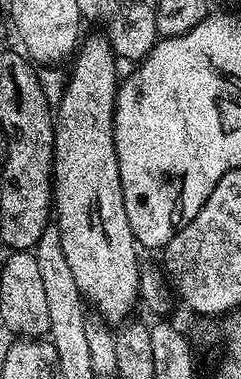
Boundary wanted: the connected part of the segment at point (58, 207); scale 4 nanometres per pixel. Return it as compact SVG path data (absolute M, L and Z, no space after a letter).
M106 34L91 35L78 44L77 54L74 56L75 64L71 67L71 76L67 79L67 88L63 91L63 96L59 99L59 107L54 112L55 120L55 170L53 183L53 219L61 233L61 247L65 249L65 257L69 260L69 269L73 269L73 277L77 281L77 289L81 289L84 300L91 303L94 310L102 317L108 325L119 325L128 318L127 315L134 309L135 303L140 302L139 298L139 269L141 266L140 248L133 237L133 229L129 229L129 217L125 217L125 205L123 204L123 190L121 189L121 173L119 172L119 162L117 161L117 149L115 148L115 99L119 96L119 84L121 75L115 72L117 56L111 48L111 42Z

